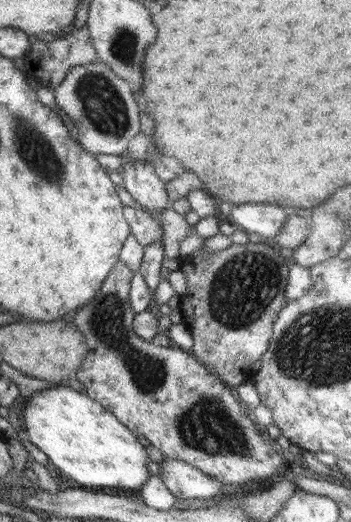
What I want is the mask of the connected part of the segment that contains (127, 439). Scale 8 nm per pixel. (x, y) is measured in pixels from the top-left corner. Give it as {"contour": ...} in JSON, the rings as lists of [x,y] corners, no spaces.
{"contour":[[[68,384],[49,387],[33,393],[21,413],[23,414],[28,441],[34,443],[38,449],[41,449],[48,456],[50,466],[58,474],[63,473],[70,477],[78,485],[82,485],[81,488],[112,487],[112,489],[123,489],[135,494],[139,488],[148,483],[150,474],[146,463],[149,456],[140,438],[134,435],[129,427],[118,421],[118,418],[110,413],[110,410],[104,409],[86,393],[78,392]]]}

